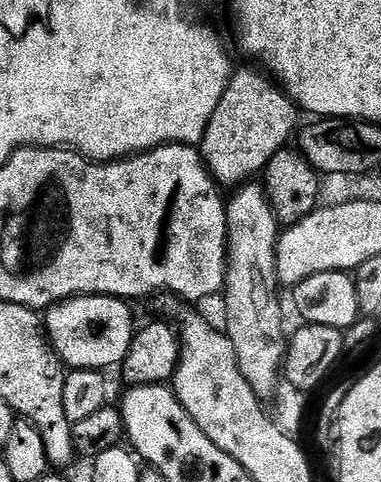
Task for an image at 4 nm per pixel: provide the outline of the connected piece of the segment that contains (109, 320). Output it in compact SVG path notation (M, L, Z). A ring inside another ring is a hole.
M77 295L74 299L66 299L62 303L53 303L47 308L42 322L48 333L48 341L56 358L68 369L90 369L100 371L104 367L115 368L123 363L130 345L132 336L136 334L137 324L132 324L132 311L123 299L113 299L110 295Z

